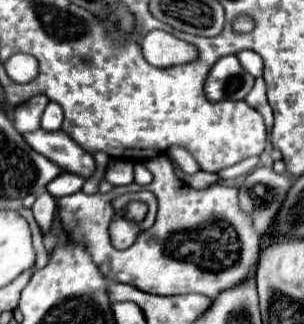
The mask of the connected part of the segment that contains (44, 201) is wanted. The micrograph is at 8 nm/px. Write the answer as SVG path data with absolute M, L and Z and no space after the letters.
M42 192L34 206L32 206L32 212L34 212L34 218L38 222L38 226L42 230L50 230L52 226L52 218L54 218L54 210L56 210L56 198L52 198L48 192Z

